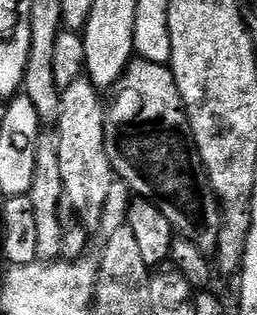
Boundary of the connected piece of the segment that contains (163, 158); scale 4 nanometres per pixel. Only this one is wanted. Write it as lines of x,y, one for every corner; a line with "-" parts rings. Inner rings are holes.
141,58
135,59
114,85
112,95
114,97
108,100
108,107
105,109
104,146
115,177
123,180
135,197
156,205
164,213
164,218
172,222
175,233
181,239
191,240
193,244
200,246
204,253
213,253
220,238
222,206
212,190
210,179
206,177
201,158
191,147
186,107
180,98
176,78
170,73
169,67

